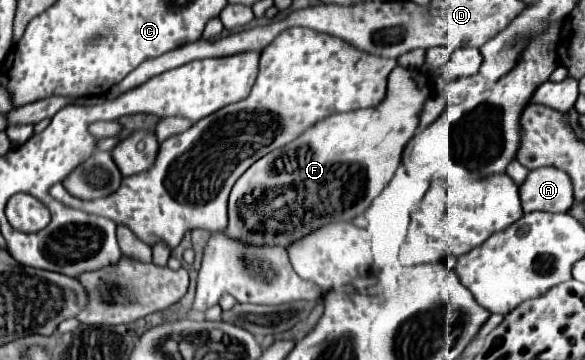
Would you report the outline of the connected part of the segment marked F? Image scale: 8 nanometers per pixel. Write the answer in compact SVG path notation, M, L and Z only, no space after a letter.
M394 67L388 75L386 83L386 97L378 103L378 107L348 111L348 113L336 113L330 117L324 117L310 129L306 129L300 137L296 137L292 143L270 151L262 159L258 159L234 185L230 193L230 205L228 205L228 227L226 233L230 237L238 237L246 243L258 245L258 243L276 243L282 247L288 247L296 239L302 239L304 235L312 233L314 229L330 223L330 221L352 221L356 215L362 215L368 205L382 193L386 185L386 173L394 169L394 165L400 165L402 149L412 139L424 101L431 96L429 79L425 73L418 73L418 83L410 69Z

